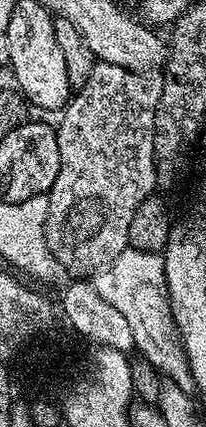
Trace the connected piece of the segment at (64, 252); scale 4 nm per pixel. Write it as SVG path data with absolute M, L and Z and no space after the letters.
M95 63L92 74L88 74L88 82L83 88L77 89L71 95L70 103L61 109L60 117L62 121L56 124L58 133L58 145L60 146L60 174L56 174L56 182L52 182L48 199L46 202L46 245L52 254L52 258L56 258L59 269L63 273L71 272L74 278L90 278L109 266L120 253L125 252L128 247L128 226L132 222L132 214L136 210L136 206L140 206L140 202L144 202L144 198L155 195L160 179L158 170L158 161L154 154L154 111L160 102L160 94L162 93L161 75L151 74L148 72L133 72L124 66L116 66L115 64Z

